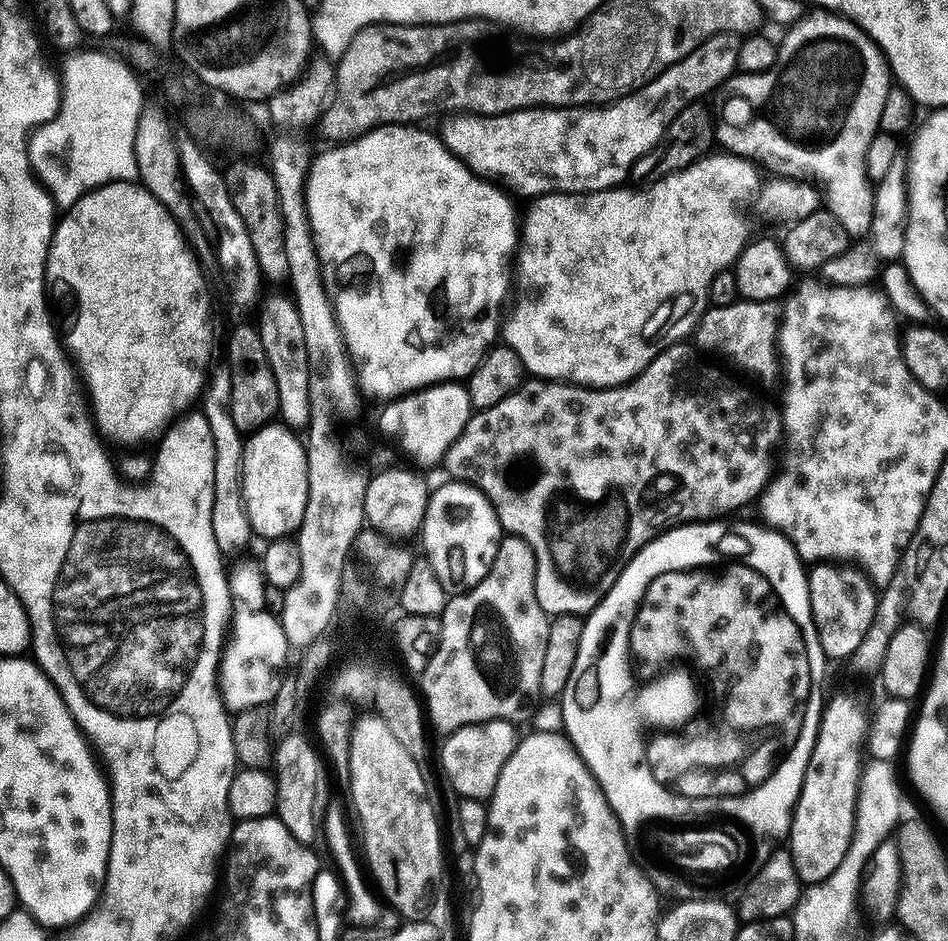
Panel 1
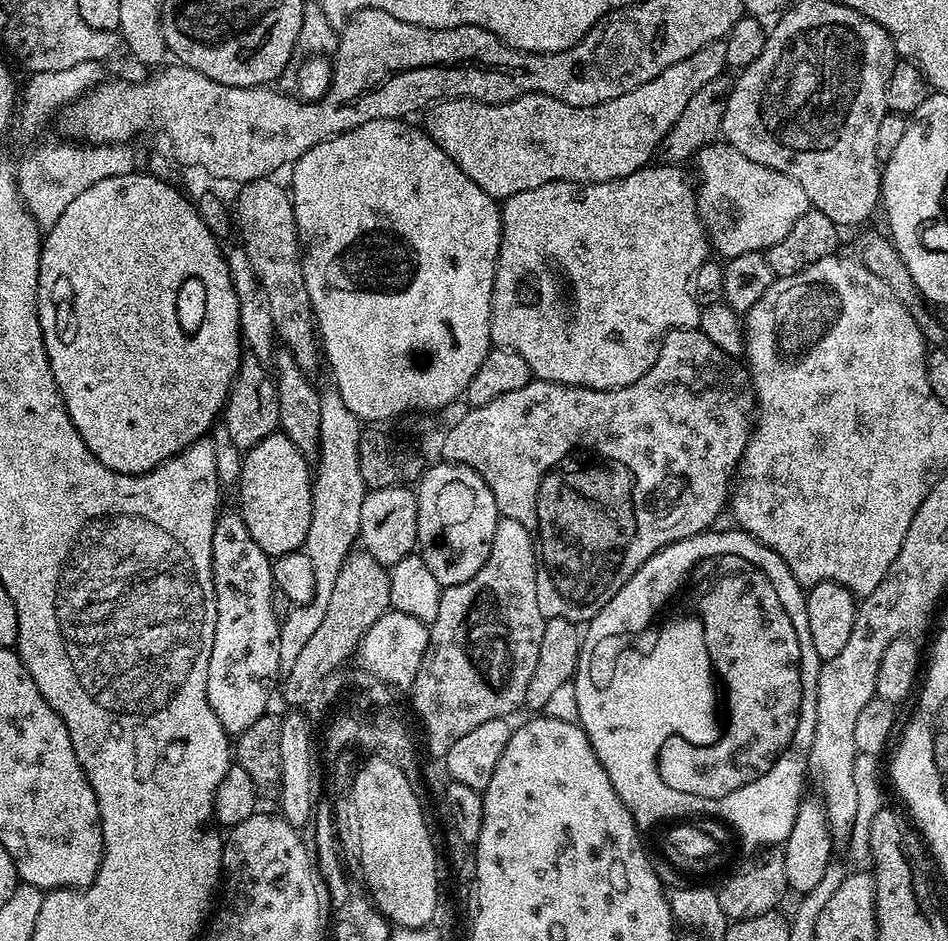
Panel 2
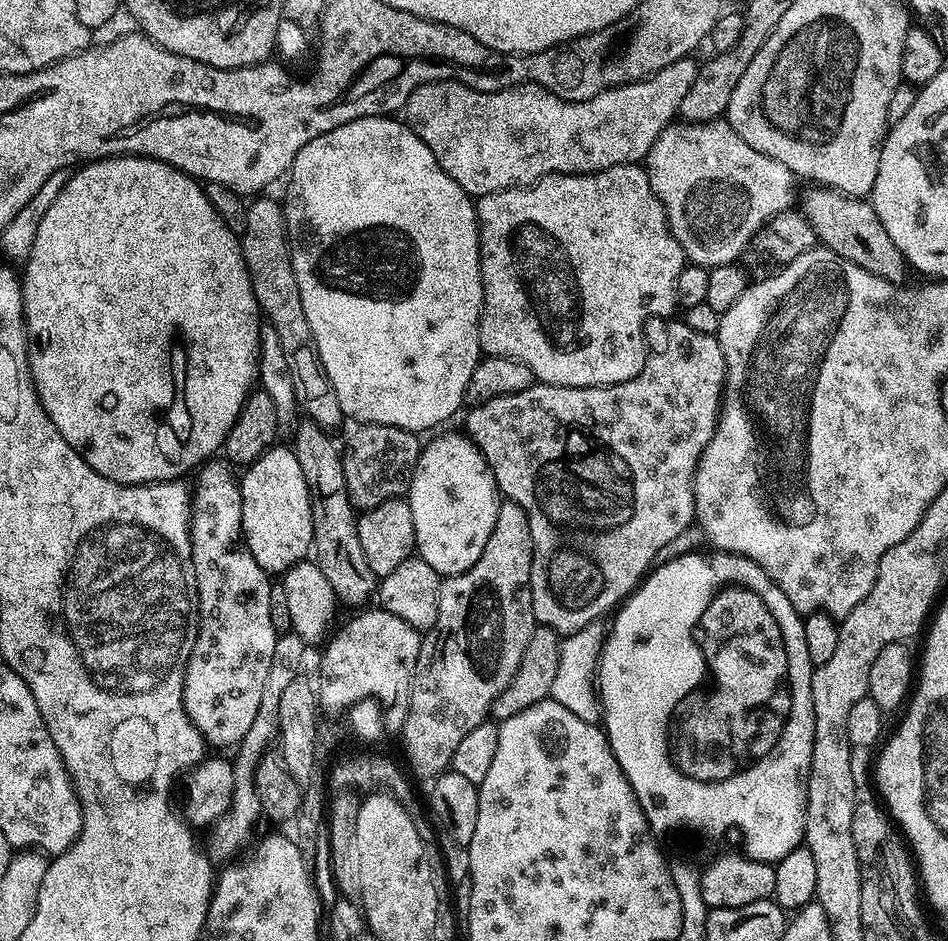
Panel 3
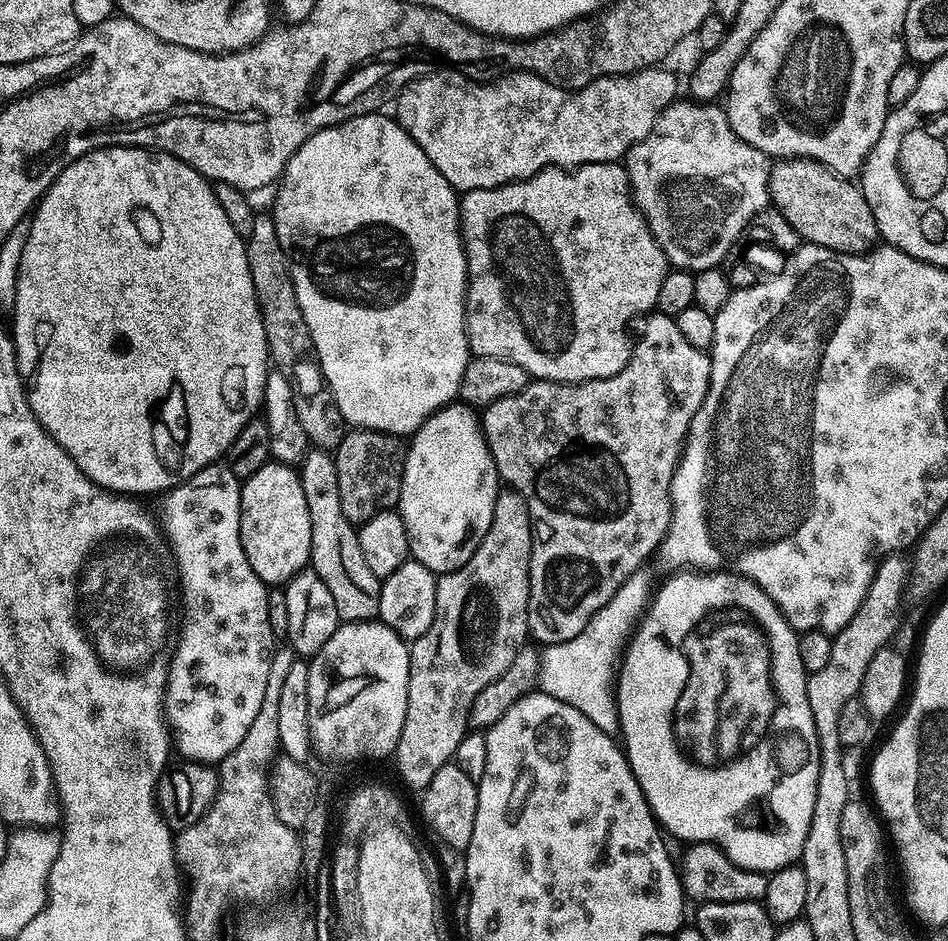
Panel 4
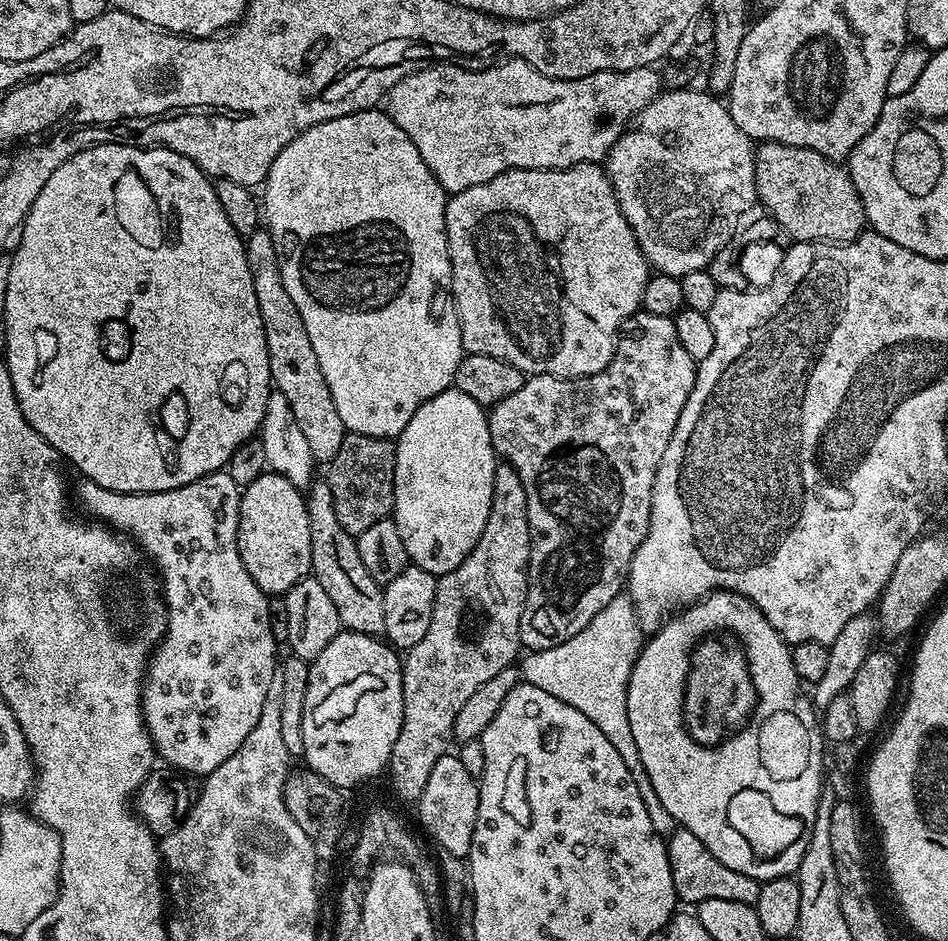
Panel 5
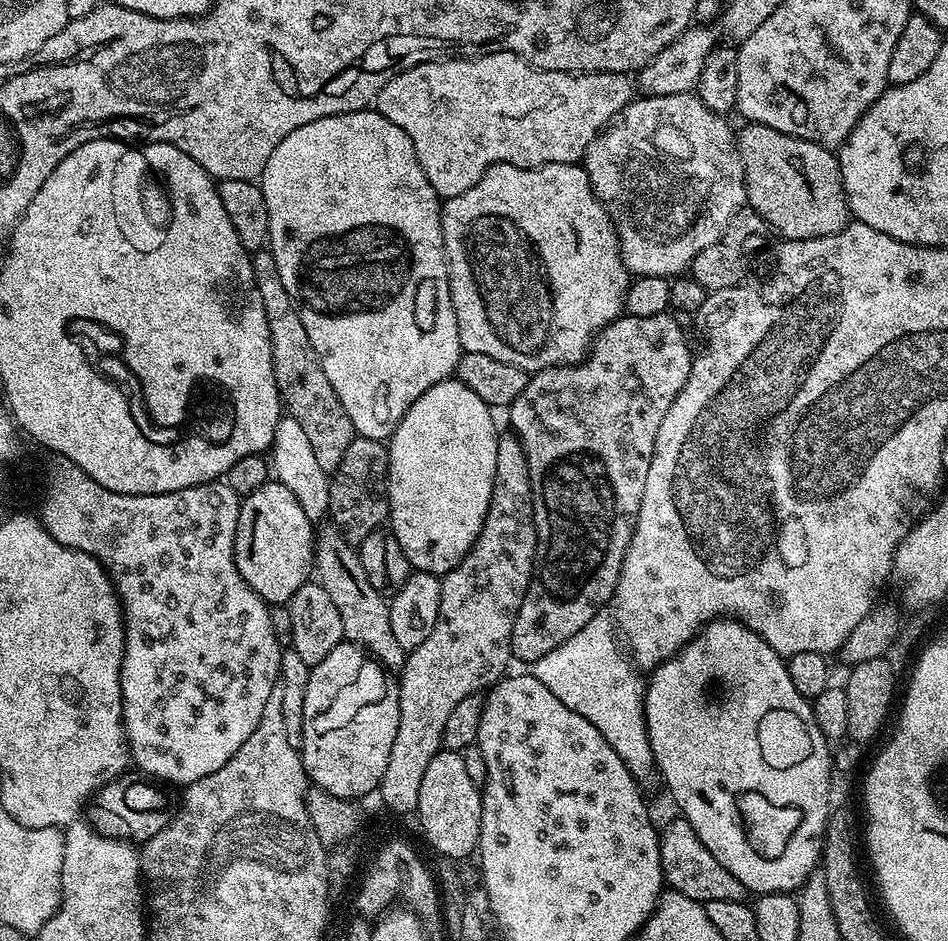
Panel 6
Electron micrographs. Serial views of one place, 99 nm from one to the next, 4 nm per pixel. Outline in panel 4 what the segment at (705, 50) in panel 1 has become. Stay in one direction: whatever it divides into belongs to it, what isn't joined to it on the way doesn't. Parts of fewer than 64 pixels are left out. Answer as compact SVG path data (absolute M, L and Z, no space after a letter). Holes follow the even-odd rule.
M444 66L439 70L425 71L397 94L394 118L404 127L406 134L422 146L422 154L434 162L438 174L442 174L457 193L486 190L525 180L544 168L571 170L583 164L623 161L628 150L654 130L654 122L658 122L662 110L677 99L676 76L666 69L657 66L643 68L629 76L599 76L584 88L569 90L554 86L532 72L512 72L496 80L481 82Z

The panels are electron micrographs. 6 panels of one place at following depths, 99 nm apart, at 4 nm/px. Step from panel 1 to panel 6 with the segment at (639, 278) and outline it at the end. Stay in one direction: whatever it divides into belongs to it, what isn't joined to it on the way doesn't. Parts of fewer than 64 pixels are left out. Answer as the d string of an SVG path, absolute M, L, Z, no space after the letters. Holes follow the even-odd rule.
M579 163L543 164L541 168L519 168L513 164L490 166L470 190L443 201L440 225L444 235L444 257L448 259L448 289L460 331L460 347L465 352L490 354L490 358L510 362L529 374L544 368L559 368L562 364L578 364L588 355L596 334L625 311L630 273L620 256L620 239L604 203L594 194L590 178Z

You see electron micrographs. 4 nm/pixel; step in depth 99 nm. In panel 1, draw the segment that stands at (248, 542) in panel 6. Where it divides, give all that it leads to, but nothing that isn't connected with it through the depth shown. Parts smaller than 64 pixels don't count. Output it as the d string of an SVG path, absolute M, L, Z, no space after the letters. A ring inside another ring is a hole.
M273 422L271 424L265 424L257 432L251 433L244 441L244 460L241 466L241 490L244 492L244 510L248 515L249 526L251 526L253 533L258 537L264 536L265 541L269 540L283 540L296 534L299 528L302 526L303 515L306 512L307 504L307 454L305 452L305 445L302 443L295 431L291 428L285 428L283 423Z

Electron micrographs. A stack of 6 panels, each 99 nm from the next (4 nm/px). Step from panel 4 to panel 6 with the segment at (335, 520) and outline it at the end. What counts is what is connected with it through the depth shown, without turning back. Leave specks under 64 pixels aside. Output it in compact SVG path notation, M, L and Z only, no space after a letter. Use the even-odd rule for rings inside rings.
M324 527L314 536L314 576L342 617L344 640L350 644L359 644L389 673L399 673L404 666L406 653L404 647L394 639L394 629L390 626L389 601L385 593L374 590L370 578L366 578L359 551L348 544L336 528Z

